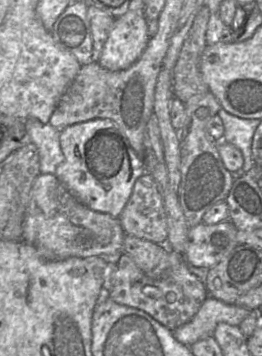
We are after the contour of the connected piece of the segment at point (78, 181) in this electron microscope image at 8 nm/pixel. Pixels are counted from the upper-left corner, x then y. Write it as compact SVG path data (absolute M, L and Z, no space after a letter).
M97 118L70 125L60 131L60 146L64 161L54 175L85 206L119 219L135 181L145 173L145 165L116 124Z

